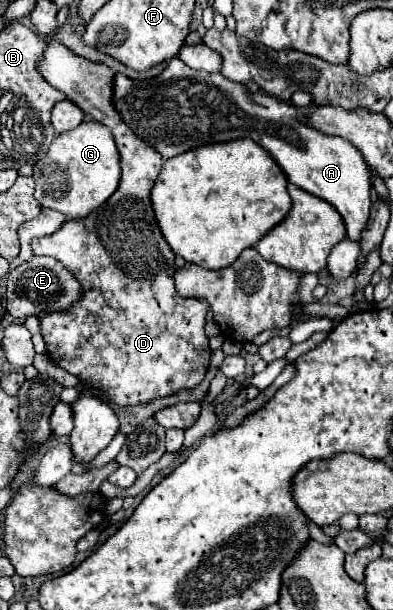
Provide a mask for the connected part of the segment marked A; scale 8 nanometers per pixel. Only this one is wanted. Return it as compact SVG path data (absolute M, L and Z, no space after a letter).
M173 58L169 66L155 78L135 82L121 74L115 76L113 82L115 90L115 108L121 112L123 122L149 146L155 146L155 150L165 158L173 158L177 154L183 154L191 148L235 140L235 138L251 138L257 144L261 144L273 160L281 166L281 170L287 174L287 180L295 184L297 188L329 202L335 206L335 210L343 216L347 238L351 242L361 242L361 232L367 228L369 222L369 208L371 208L371 168L367 166L365 158L347 142L345 138L323 134L311 126L305 126L299 118L303 118L303 112L287 102L281 102L277 98L271 98L263 92L247 92L243 84L231 82L223 78L221 72L199 72L189 68L187 64L179 62L179 58Z

